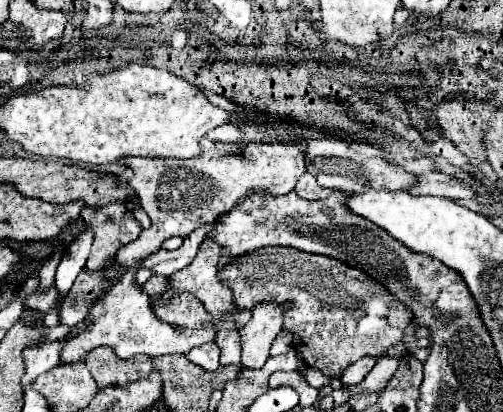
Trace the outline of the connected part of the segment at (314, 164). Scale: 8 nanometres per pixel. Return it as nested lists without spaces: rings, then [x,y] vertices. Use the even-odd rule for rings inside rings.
[[[319,138],[319,140],[307,140],[305,146],[305,158],[309,172],[317,176],[317,182],[321,186],[341,190],[347,194],[361,194],[367,190],[389,190],[389,192],[399,192],[399,190],[409,190],[411,186],[417,184],[417,176],[409,174],[405,168],[395,166],[375,152],[371,152],[371,146],[365,144],[349,144],[345,140],[335,140],[335,138]]]

